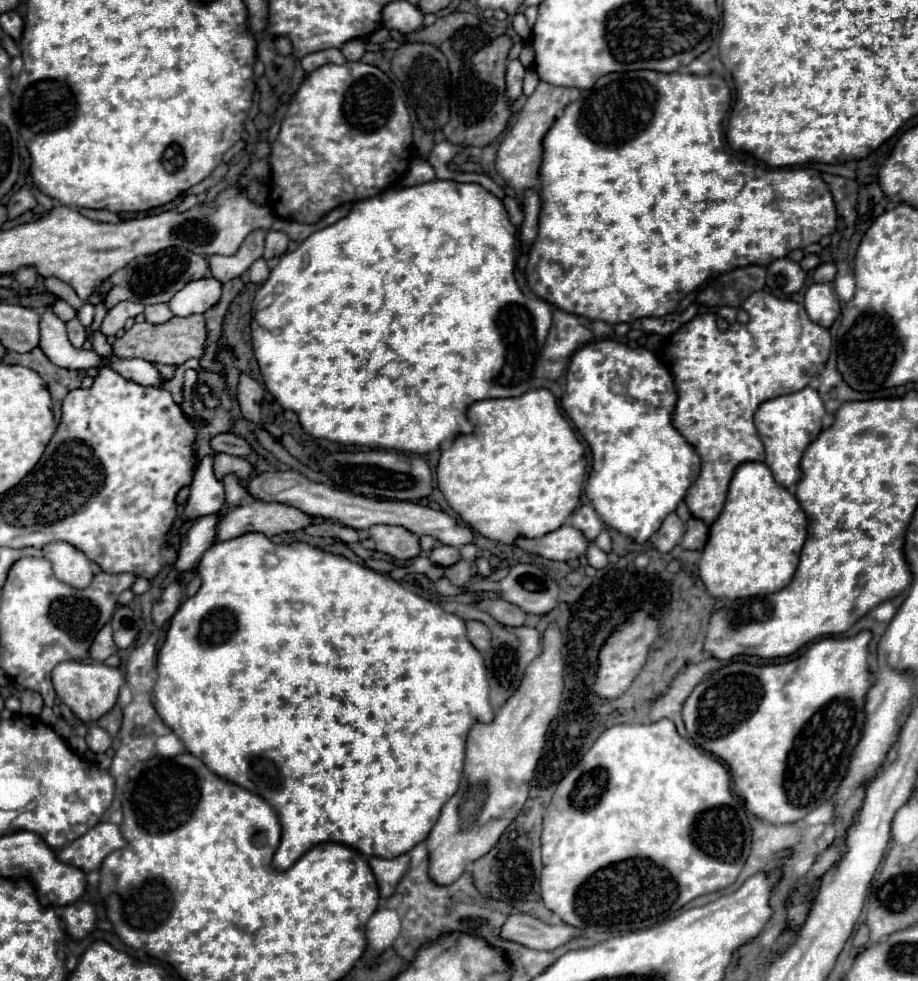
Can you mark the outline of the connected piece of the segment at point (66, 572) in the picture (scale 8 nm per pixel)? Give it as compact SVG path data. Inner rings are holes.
M53 542L43 548L43 556L53 564L55 576L71 588L83 590L93 580L89 558L67 542Z

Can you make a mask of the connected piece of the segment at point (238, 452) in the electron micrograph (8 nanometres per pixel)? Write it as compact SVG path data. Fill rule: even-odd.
M229 432L225 434L217 434L209 440L209 446L215 450L215 452L223 452L223 454L231 454L231 456L247 456L249 454L249 444Z

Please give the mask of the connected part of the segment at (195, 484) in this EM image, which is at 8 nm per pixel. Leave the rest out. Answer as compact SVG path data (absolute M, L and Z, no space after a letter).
M205 456L201 464L197 466L191 482L191 494L187 498L185 510L183 510L183 524L179 526L179 538L183 538L199 516L211 516L221 510L225 502L225 488L223 482L219 482L213 476L213 456Z

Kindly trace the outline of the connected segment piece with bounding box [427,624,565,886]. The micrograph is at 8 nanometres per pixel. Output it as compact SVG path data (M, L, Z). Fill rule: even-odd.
M549 624L549 628L543 632L543 652L539 658L535 658L535 662L531 662L531 666L527 666L527 674L523 674L523 682L519 684L517 692L497 710L493 722L473 724L467 738L463 770L463 780L467 780L467 794L457 792L443 806L437 824L427 836L429 876L437 884L453 884L471 862L485 856L527 802L529 780L533 778L535 766L541 758L547 728L559 710L559 702L563 700L565 682L561 648L563 642L559 628L557 624ZM471 800L479 800L475 814L465 814L467 802Z

